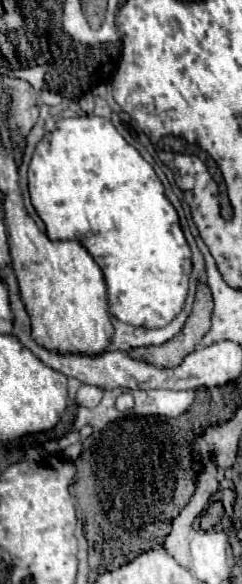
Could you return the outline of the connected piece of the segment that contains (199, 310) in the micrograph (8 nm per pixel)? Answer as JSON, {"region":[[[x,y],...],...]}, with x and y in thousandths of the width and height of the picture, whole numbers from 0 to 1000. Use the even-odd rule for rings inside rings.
{"region":[[[826,483],[810,490],[810,510],[793,534],[760,555],[760,562],[686,589],[661,592],[595,592],[595,596],[545,596],[529,606],[562,616],[603,616],[653,630],[686,627],[736,627],[760,610],[777,610],[810,589],[835,582],[835,575],[868,562],[868,538],[876,538],[876,503],[851,483]]]}

